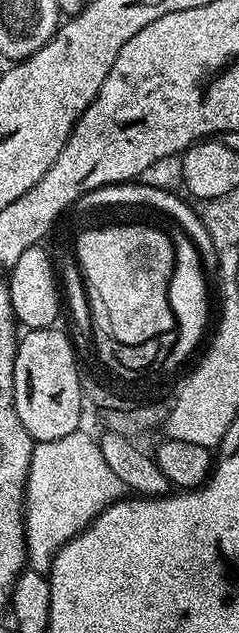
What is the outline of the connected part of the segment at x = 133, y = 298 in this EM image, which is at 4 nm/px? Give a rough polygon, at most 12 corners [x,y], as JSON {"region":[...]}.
{"region":[[148,224],[88,228],[75,259],[107,331],[173,331],[176,252]]}

